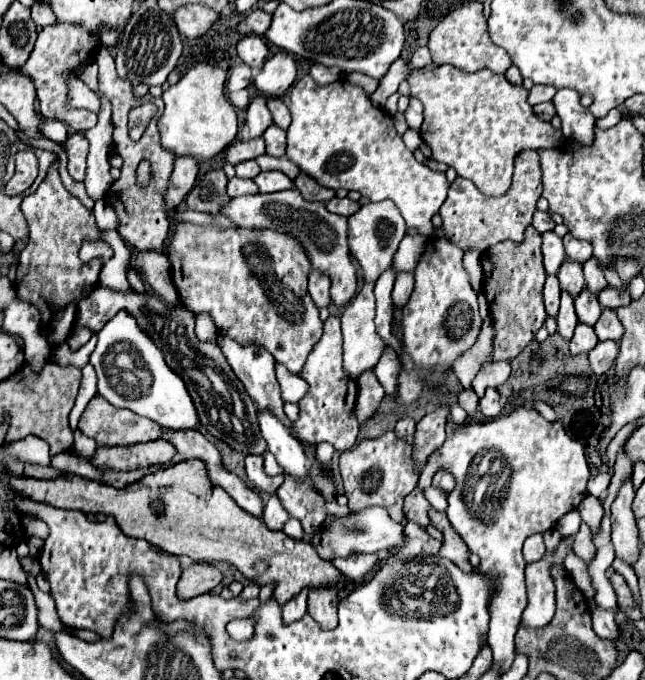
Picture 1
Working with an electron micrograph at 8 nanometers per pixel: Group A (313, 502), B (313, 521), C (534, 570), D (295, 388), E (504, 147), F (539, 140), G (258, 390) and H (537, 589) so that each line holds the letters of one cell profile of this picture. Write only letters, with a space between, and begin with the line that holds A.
A B
C H
D
E F
G

